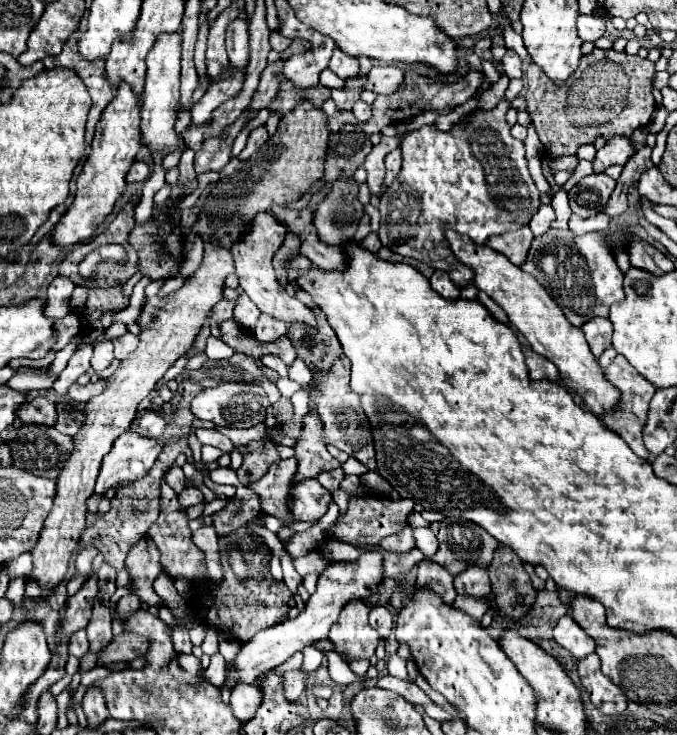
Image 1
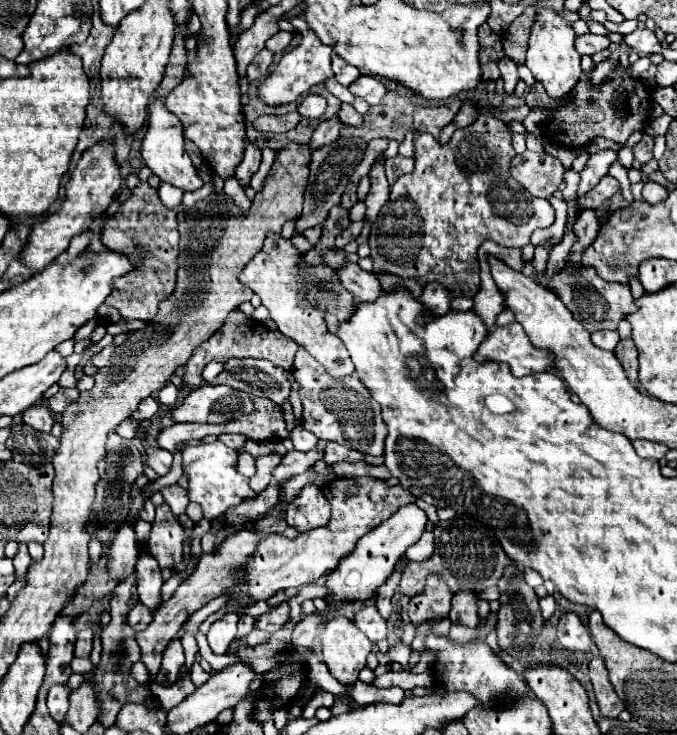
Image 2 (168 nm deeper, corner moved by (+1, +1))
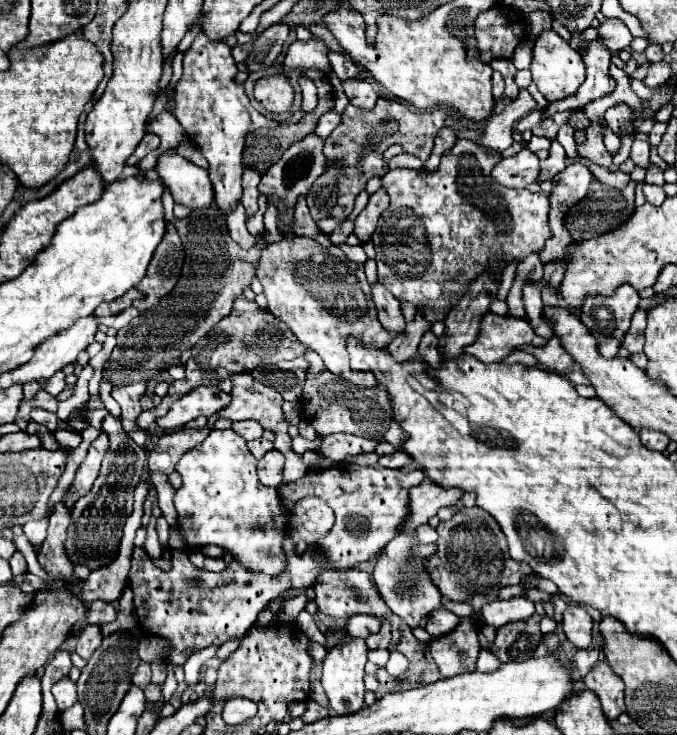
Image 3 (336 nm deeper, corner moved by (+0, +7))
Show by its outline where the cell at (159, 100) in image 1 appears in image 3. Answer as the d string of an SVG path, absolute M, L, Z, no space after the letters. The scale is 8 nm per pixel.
M162 152L156 162L156 172L170 188L174 202L186 204L190 210L210 206L214 198L208 170L192 164L180 154Z

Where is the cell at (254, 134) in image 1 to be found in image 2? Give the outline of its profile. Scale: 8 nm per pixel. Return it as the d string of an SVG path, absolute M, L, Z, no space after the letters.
M247 142L243 162L237 166L237 174L235 174L235 176L237 176L237 180L239 180L239 184L241 184L243 188L247 188L247 186L249 186L251 176L259 170L259 162L261 162L261 150L259 150L255 144Z

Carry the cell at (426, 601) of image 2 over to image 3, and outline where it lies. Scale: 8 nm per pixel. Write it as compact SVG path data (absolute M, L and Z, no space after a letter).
M442 606L442 608L434 610L432 614L428 614L428 622L424 628L432 638L436 638L438 634L446 634L446 632L454 630L456 624L458 624L458 616Z

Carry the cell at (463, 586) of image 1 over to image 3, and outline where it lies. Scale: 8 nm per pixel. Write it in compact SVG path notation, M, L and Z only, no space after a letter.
M462 616L452 632L442 634L440 638L432 638L428 648L440 668L442 678L474 672L480 650L478 622L472 616Z

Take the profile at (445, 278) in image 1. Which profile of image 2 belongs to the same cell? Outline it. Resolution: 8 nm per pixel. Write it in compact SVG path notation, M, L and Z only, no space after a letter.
M429 284L429 286L423 288L423 294L419 296L419 302L423 304L427 314L443 316L443 314L449 312L451 296L449 296L449 292L445 292L445 288L441 284Z

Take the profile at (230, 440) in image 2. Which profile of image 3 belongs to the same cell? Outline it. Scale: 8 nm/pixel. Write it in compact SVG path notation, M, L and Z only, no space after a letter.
M246 420L246 422L234 422L232 424L232 430L238 434L238 436L242 436L244 440L256 440L256 438L260 438L262 436L262 426L258 424L258 422L254 422L254 420Z

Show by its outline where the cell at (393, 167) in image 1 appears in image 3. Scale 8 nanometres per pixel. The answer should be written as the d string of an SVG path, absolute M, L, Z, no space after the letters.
M400 154L400 156L394 156L390 162L388 162L388 168L422 168L424 162L420 158L414 158L412 154Z

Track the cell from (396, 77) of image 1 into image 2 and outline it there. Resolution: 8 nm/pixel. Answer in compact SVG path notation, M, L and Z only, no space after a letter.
M359 76L351 86L349 86L353 96L363 98L369 106L375 106L387 92L387 88L373 76Z

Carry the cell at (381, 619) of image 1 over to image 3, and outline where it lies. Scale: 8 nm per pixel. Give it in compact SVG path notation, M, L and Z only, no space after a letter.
M354 614L346 624L346 632L354 638L368 638L380 632L380 620L374 614Z

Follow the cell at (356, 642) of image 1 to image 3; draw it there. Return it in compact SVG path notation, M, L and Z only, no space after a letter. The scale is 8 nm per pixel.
M336 624L330 630L332 638L336 640L332 648L328 648L328 654L324 658L324 670L322 670L322 686L328 694L330 700L330 710L332 714L352 714L356 710L362 710L364 706L364 664L366 664L366 654L368 646L364 638L352 638L346 634L342 628Z

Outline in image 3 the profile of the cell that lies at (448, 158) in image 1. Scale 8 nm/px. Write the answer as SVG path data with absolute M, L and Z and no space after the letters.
M458 140L444 156L442 162L438 166L438 170L428 172L428 170L406 170L406 168L396 168L390 170L388 174L382 176L382 186L386 188L388 196L390 196L390 206L382 212L380 220L378 220L378 228L372 234L374 246L376 246L376 262L378 262L378 280L400 300L408 300L412 302L416 308L422 308L426 318L430 322L436 320L444 320L446 314L458 304L458 300L462 298L462 294L468 290L468 282L472 282L478 274L482 274L482 270L486 270L486 262L490 258L494 258L494 254L506 254L506 260L512 262L514 258L526 258L530 252L538 252L544 248L544 242L550 238L550 224L548 224L548 212L550 212L550 202L548 196L544 194L530 194L528 190L510 190L504 186L498 186L498 182L494 182L492 178L492 168L498 164L498 160L502 160L500 152L494 150L486 150L486 146L480 146L478 142L472 140Z

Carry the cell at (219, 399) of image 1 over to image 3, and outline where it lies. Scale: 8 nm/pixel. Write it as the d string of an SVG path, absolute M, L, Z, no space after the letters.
M198 386L186 396L182 396L178 402L174 402L168 414L158 418L156 422L160 428L166 428L166 430L182 428L186 422L198 416L210 418L230 402L232 402L232 394L222 392L218 386Z

